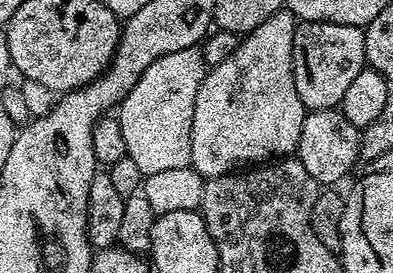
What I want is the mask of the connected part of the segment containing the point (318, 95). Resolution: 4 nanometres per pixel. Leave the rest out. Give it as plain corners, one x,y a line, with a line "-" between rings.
309,20
300,23
293,34
293,82
301,98
304,109
316,112
326,108
338,109
345,98
345,89
361,74
367,59
365,58
364,29
357,26
345,26
337,22

